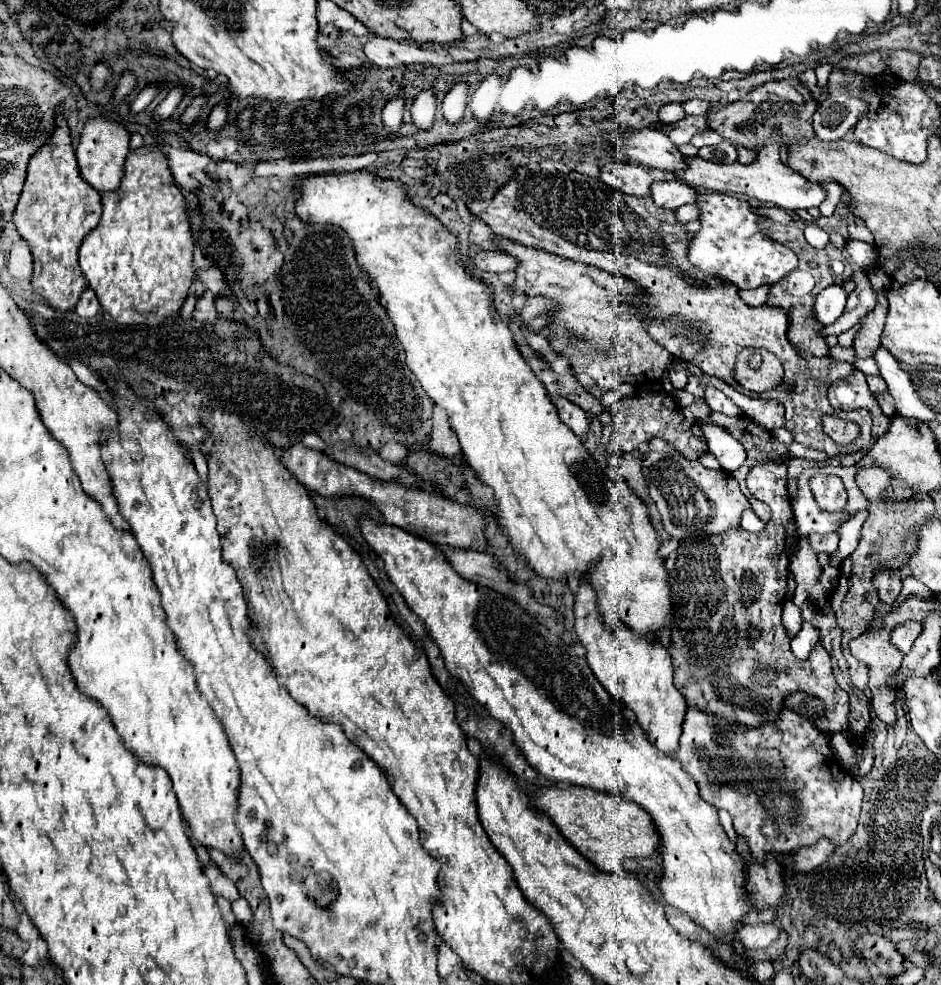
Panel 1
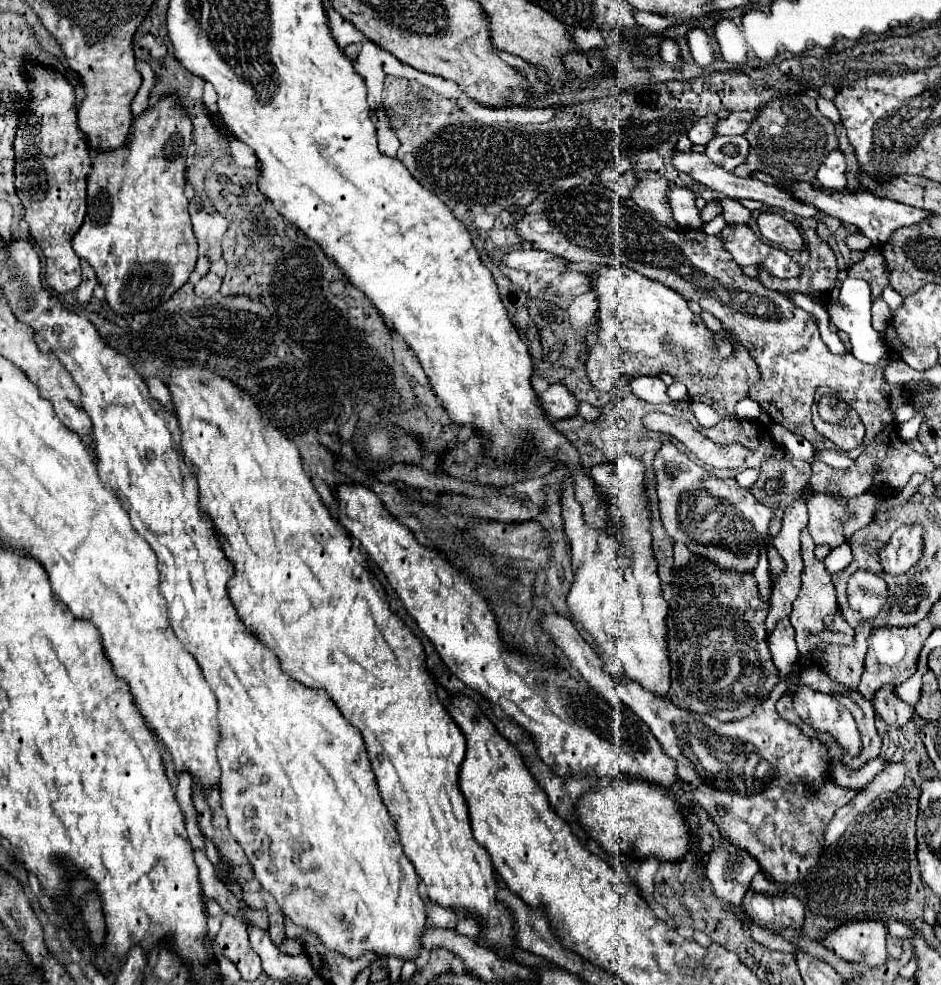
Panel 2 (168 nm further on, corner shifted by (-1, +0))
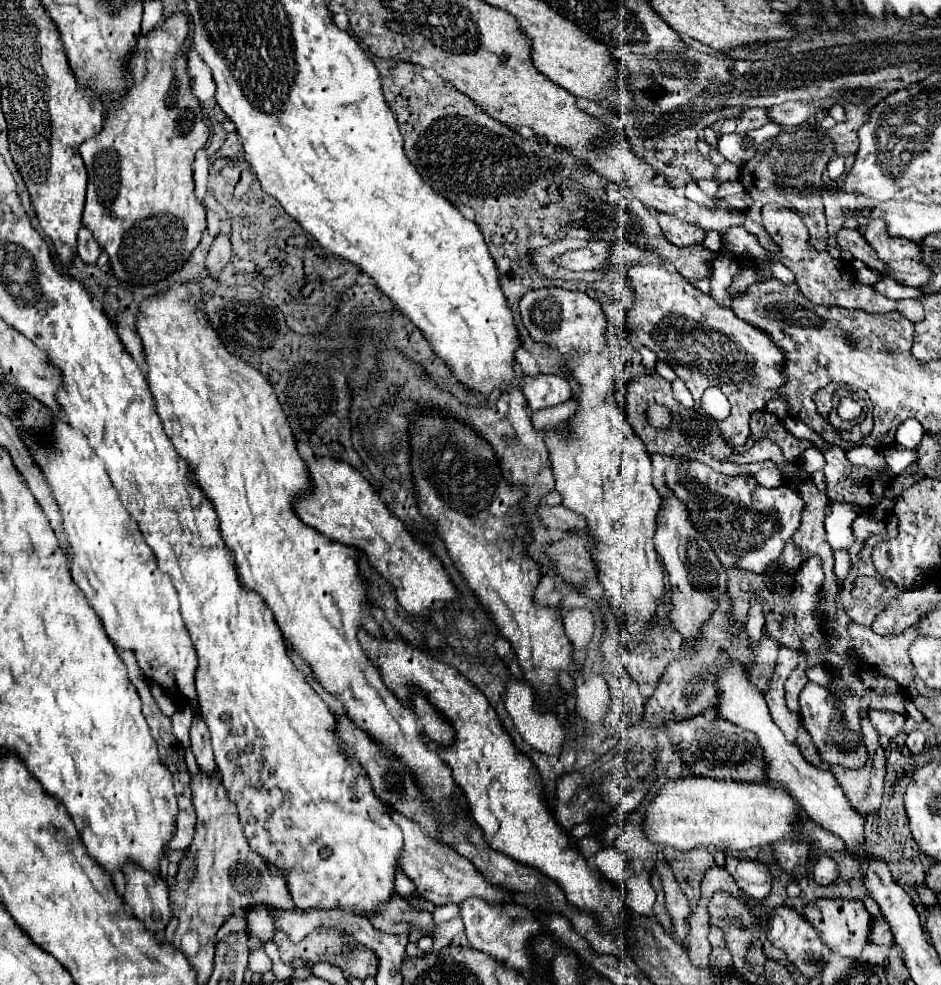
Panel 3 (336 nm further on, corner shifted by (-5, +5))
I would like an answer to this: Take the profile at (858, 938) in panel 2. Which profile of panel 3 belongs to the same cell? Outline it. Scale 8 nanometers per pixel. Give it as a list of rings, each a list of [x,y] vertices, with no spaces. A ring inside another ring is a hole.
[[[817,899],[803,907],[803,917],[809,921],[825,941],[825,945],[847,957],[847,959],[859,959],[861,949],[867,945],[869,929],[871,929],[871,915],[863,907],[861,901],[833,901],[833,899]]]

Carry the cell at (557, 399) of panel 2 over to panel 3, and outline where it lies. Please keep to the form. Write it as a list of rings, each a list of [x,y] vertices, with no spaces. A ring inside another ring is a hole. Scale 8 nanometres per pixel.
[[[539,373],[535,377],[525,375],[525,383],[521,387],[529,409],[545,409],[559,403],[565,403],[571,397],[571,385],[567,379],[551,373]]]

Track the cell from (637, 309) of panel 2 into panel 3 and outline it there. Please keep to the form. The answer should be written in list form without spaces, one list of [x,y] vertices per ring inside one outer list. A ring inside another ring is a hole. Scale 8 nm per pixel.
[[[651,263],[633,265],[629,275],[637,293],[633,311],[627,317],[631,345],[635,349],[647,345],[661,361],[671,365],[691,391],[697,411],[701,411],[705,389],[719,387],[731,403],[731,415],[725,421],[717,421],[717,425],[733,447],[743,445],[751,435],[747,431],[751,413],[763,409],[769,399],[777,399],[777,389],[785,385],[785,375],[781,373],[785,355],[781,349],[765,331],[739,319],[733,309],[701,293],[677,271],[669,273],[665,267]]]

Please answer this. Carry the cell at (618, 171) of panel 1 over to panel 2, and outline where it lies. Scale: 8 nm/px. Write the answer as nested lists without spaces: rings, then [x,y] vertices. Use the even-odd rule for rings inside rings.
[[[639,172],[639,184],[637,188],[631,192],[633,202],[647,210],[657,222],[673,228],[677,226],[677,222],[671,216],[671,208],[667,202],[667,180],[661,178],[661,174],[653,174],[653,172]]]

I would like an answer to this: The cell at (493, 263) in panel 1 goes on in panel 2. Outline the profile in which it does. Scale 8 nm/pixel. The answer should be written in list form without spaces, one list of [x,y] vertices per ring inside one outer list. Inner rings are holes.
[[[513,250],[507,252],[501,262],[507,268],[523,270],[523,272],[537,272],[537,270],[567,270],[567,260],[555,258],[549,252],[539,252],[539,250]]]

